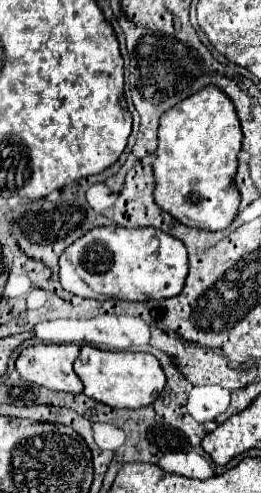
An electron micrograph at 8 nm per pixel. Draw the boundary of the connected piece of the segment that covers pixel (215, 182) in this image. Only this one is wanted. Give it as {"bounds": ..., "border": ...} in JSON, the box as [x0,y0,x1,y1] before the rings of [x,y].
{"bounds":[153,85,243,231],"border":[[[215,85],[203,87],[195,95],[161,115],[159,147],[153,163],[155,203],[187,227],[221,231],[231,225],[239,207],[239,191],[233,183],[237,155],[243,133],[231,99]]]}

